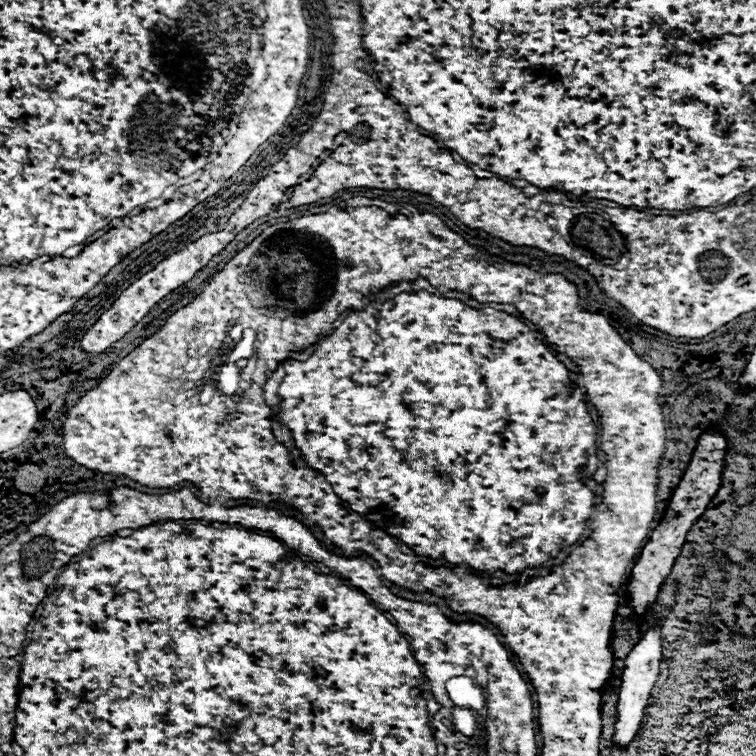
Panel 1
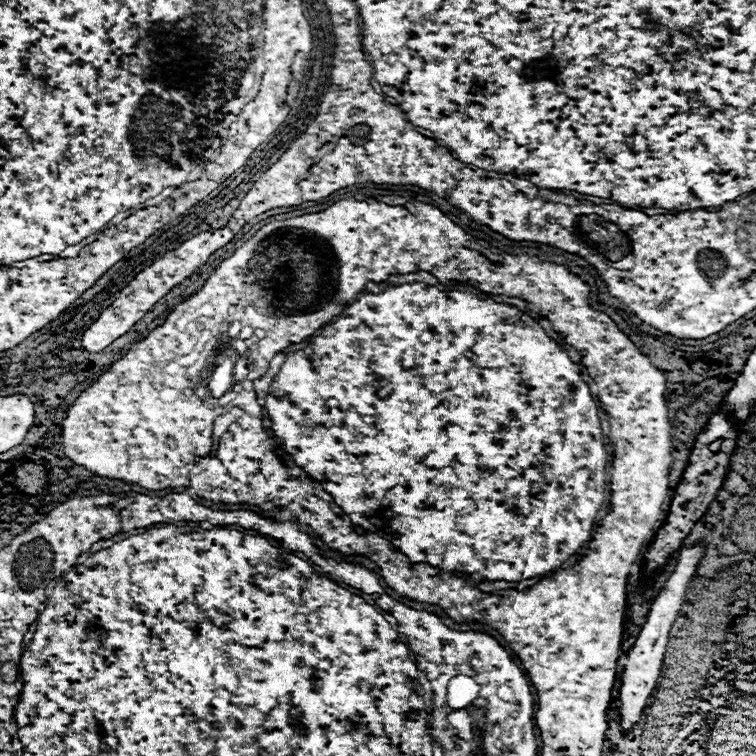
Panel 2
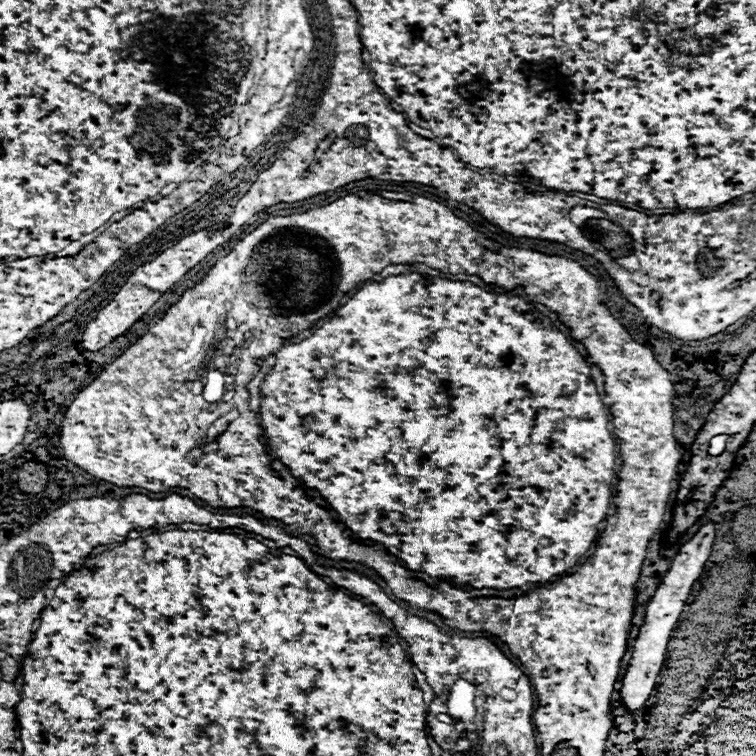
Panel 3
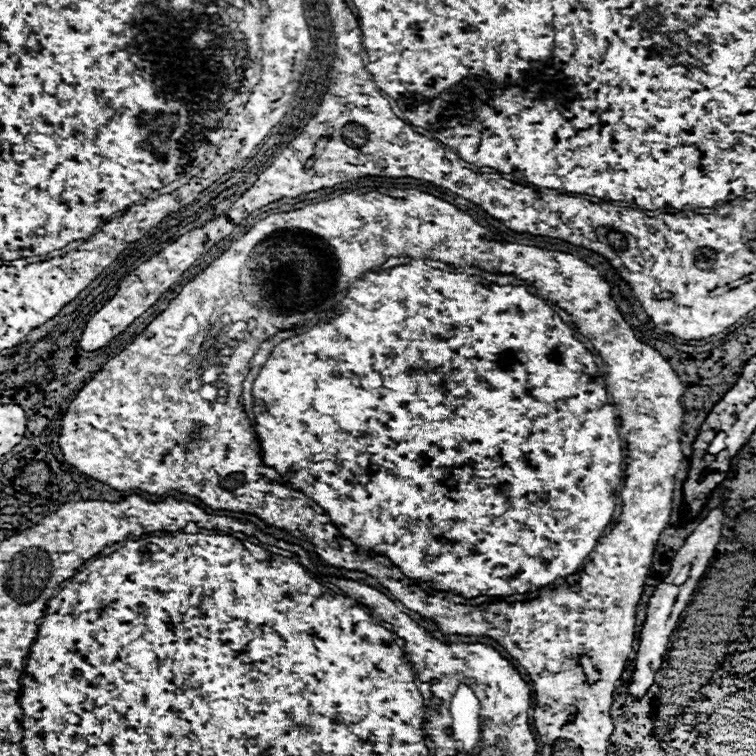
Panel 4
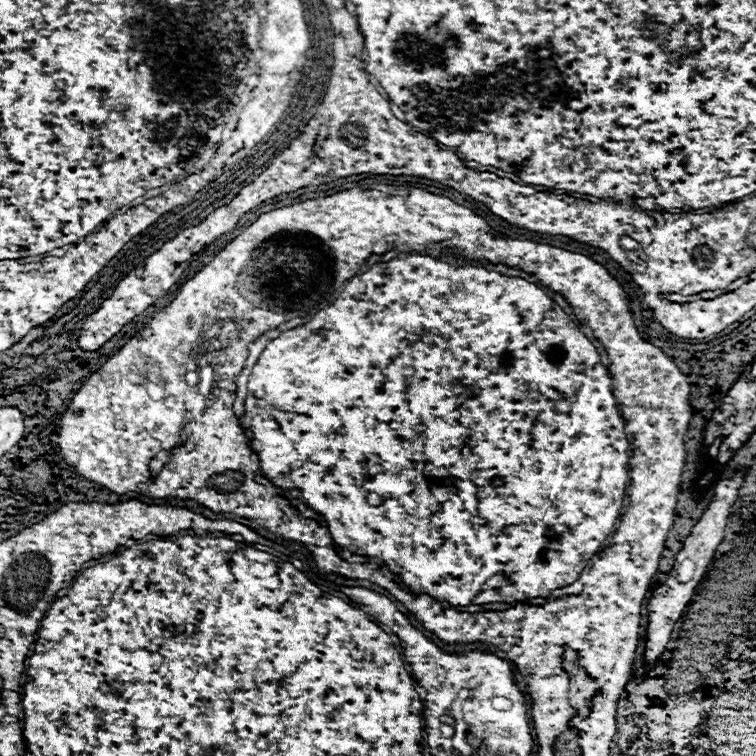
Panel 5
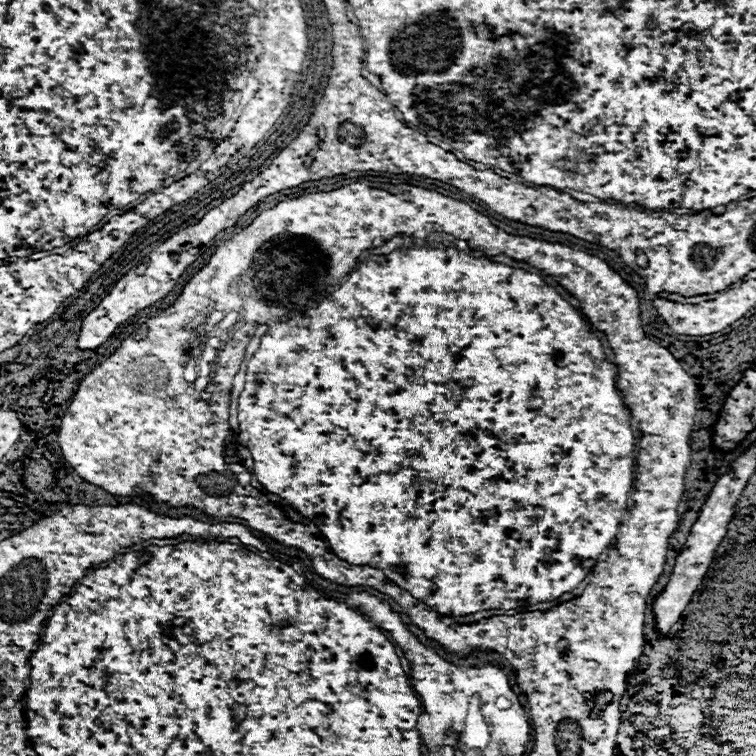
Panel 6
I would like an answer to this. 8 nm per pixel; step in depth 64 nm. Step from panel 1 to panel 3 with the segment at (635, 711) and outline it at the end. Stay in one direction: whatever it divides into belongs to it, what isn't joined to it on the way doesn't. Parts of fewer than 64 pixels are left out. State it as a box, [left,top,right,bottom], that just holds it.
[622,522,716,710]

